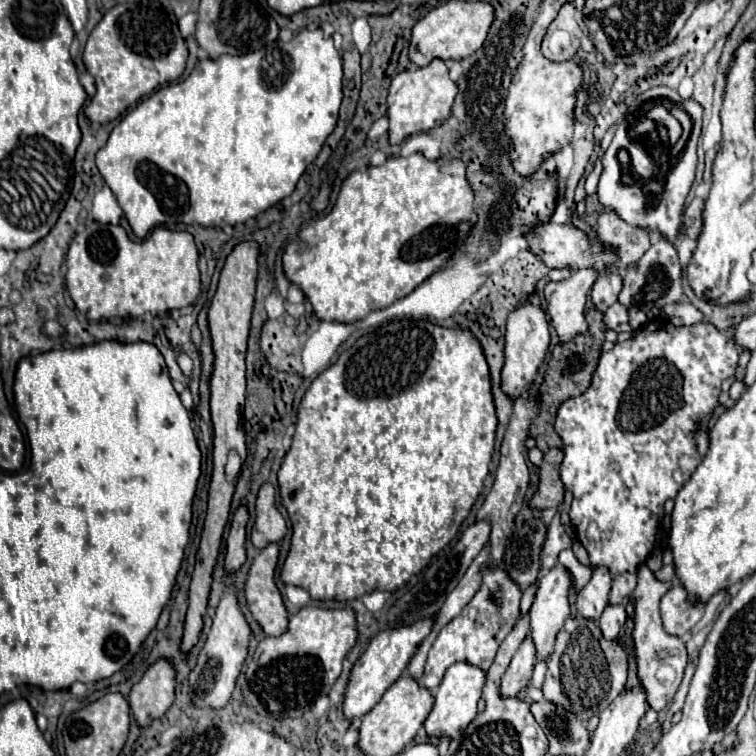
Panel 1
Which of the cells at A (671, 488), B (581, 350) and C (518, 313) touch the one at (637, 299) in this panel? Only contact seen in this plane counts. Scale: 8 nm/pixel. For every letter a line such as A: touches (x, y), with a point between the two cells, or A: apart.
A: touches (643, 326)
B: apart
C: apart

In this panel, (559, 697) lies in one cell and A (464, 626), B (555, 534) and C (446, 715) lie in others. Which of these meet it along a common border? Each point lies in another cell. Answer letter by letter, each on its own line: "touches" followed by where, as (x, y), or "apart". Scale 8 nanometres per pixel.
A: apart
B: apart
C: apart

